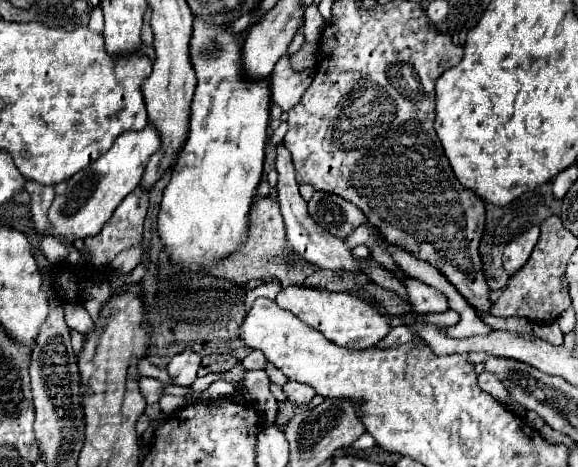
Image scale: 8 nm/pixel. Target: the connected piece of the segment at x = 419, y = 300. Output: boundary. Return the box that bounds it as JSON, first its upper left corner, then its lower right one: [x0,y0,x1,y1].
[405,279,449,313]

